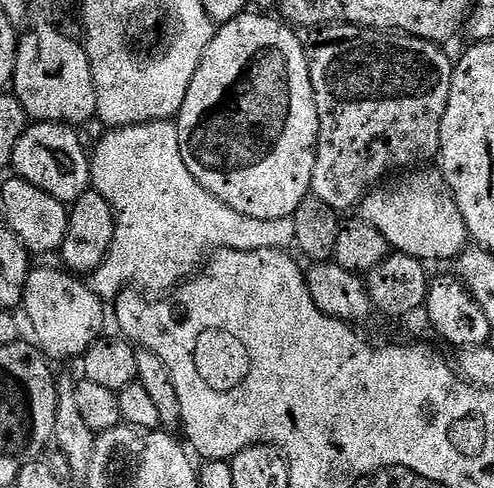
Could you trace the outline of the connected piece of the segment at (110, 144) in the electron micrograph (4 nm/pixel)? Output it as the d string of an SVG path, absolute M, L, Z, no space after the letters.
M164 119L163 121L155 121L154 123L131 125L130 127L115 127L106 130L104 133L106 135L98 141L97 148L92 148L89 173L92 186L105 198L107 205L113 210L113 240L109 246L108 255L97 266L97 270L92 272L87 279L89 288L103 301L116 300L117 296L126 289L140 289L145 293L153 293L149 291L161 291L157 293L172 292L174 288L186 282L202 266L203 255L201 259L201 251L206 250L205 252L208 252L210 249L224 249L227 251L271 249L272 251L285 251L289 249L289 246L292 248L296 244L296 229L293 217L287 219L256 219L255 217L247 217L243 213L235 213L235 209L223 205L223 201L219 201L211 193L207 193L207 189L203 189L203 185L199 185L199 181L195 181L195 177L191 177L191 169L187 169L187 165L181 156L176 122Z

